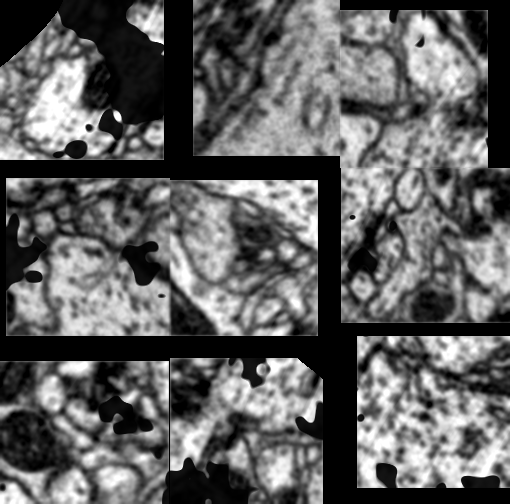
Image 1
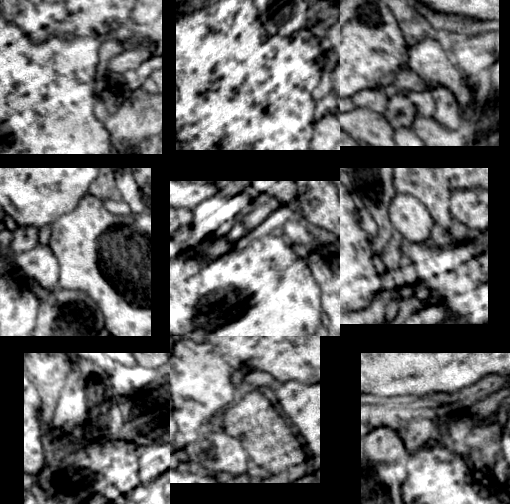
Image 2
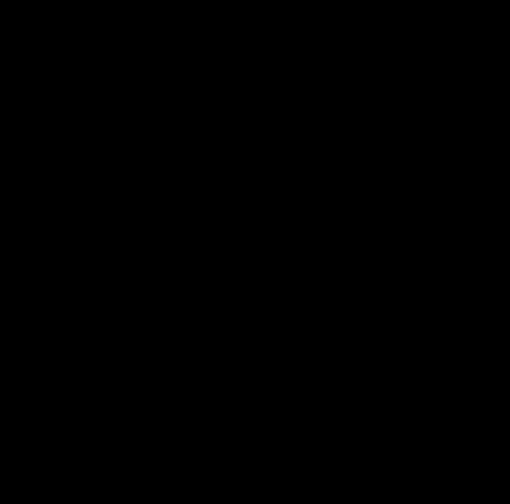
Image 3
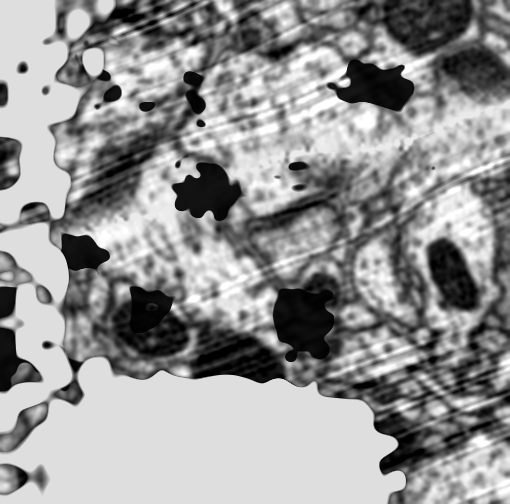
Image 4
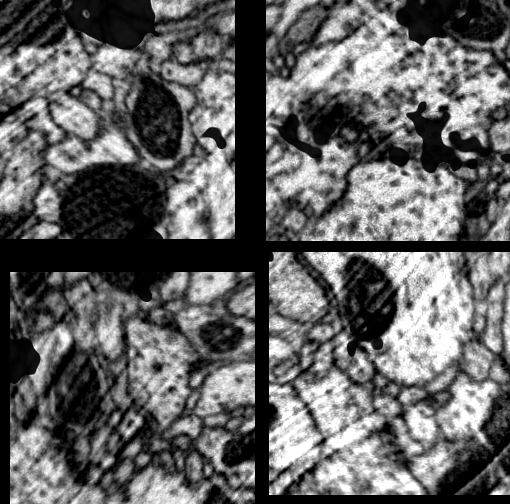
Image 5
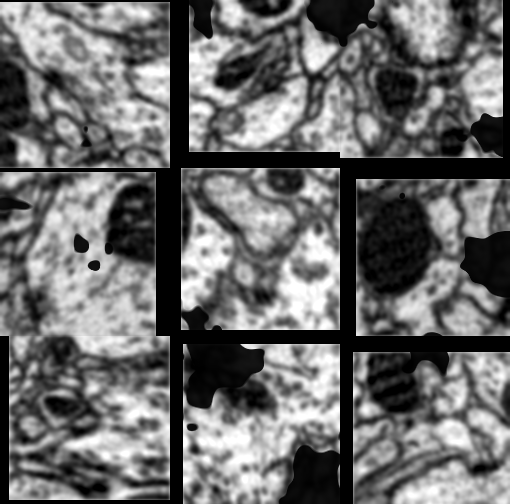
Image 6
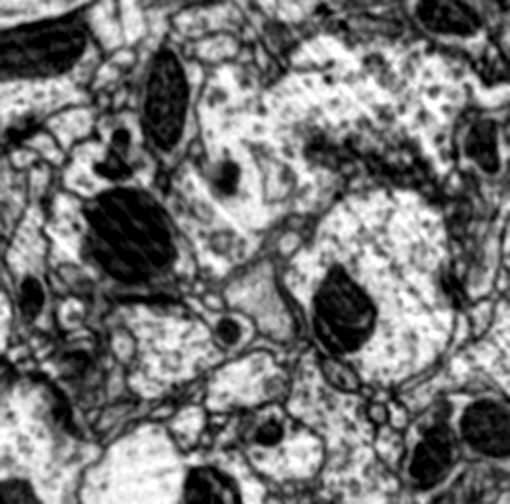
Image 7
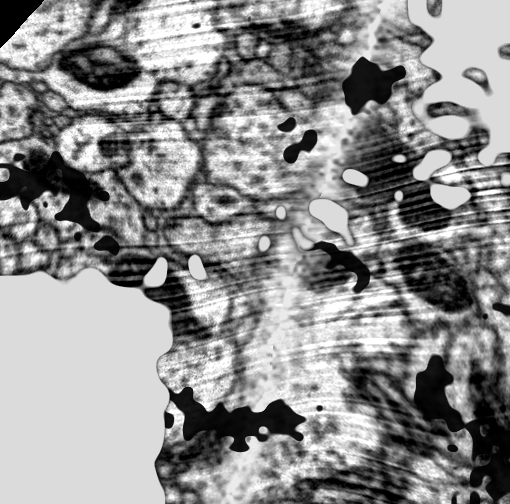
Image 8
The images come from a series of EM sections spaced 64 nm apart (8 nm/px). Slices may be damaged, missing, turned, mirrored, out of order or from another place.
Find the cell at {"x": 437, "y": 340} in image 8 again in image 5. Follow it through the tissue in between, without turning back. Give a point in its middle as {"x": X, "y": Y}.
{"x": 189, "y": 76}

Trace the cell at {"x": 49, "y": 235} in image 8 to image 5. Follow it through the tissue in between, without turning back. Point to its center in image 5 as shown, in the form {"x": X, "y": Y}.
{"x": 387, "y": 405}

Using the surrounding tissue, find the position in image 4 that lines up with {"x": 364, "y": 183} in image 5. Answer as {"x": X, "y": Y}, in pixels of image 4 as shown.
{"x": 198, "y": 140}

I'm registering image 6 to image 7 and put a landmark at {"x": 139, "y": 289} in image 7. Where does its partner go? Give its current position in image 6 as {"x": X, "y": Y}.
{"x": 381, "y": 202}

